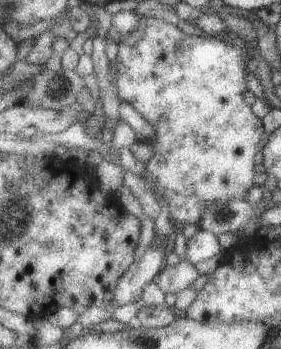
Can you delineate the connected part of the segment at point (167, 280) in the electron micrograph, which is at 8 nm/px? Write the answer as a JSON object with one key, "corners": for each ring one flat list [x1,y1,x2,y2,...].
{"corners":[[184,261,176,265,166,265,156,281,166,293,178,294,200,282,200,274,198,266,190,261]]}

